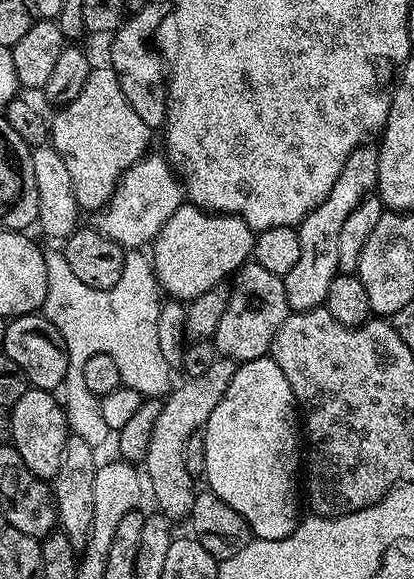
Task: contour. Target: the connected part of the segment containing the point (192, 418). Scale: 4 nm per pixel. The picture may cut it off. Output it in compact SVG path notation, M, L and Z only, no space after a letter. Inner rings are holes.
M219 357L215 365L207 369L207 373L199 373L199 377L194 379L186 378L185 383L178 387L176 384L164 396L159 421L155 421L151 445L147 445L147 457L143 460L143 475L148 490L149 487L153 490L153 495L161 506L158 507L160 514L170 520L184 520L193 507L195 486L193 487L193 479L189 476L189 467L185 464L185 450L189 447L189 438L204 428L211 413L215 413L215 405L223 401L223 393L227 393L227 385L231 385L231 377L235 377L238 366L236 359Z

